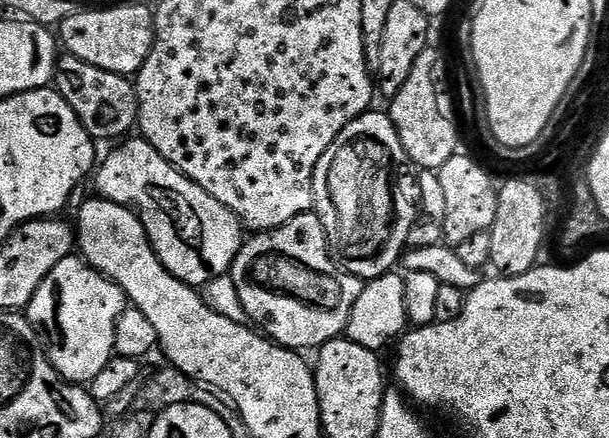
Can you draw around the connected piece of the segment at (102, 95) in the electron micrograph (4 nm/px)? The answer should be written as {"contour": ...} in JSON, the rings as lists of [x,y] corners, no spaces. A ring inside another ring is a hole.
{"contour":[[[61,55],[57,58],[53,85],[59,96],[71,107],[71,111],[75,111],[79,123],[89,132],[94,142],[116,142],[129,135],[124,133],[134,132],[137,124],[137,91],[130,78],[103,71],[103,67],[91,67],[91,63],[83,63],[83,59]]]}

